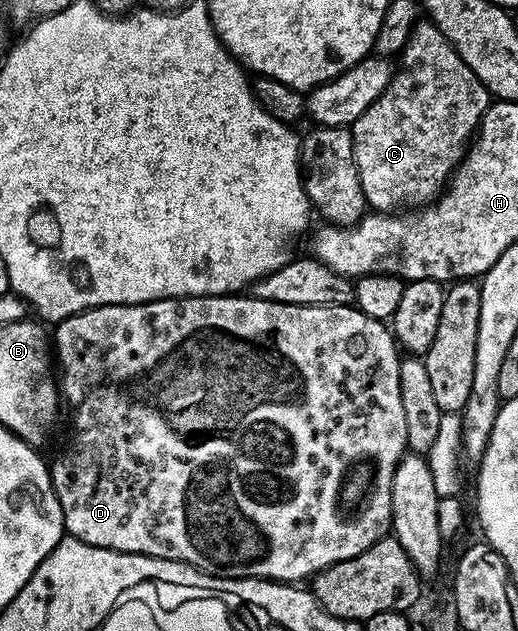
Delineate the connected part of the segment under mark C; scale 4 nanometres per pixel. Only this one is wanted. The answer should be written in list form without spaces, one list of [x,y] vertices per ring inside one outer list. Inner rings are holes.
[[[424,18],[416,25],[408,45],[399,53],[404,72],[397,71],[390,86],[350,126],[352,153],[364,199],[369,209],[389,214],[397,211],[396,204],[408,200],[416,192],[417,205],[429,203],[431,196],[439,197],[462,159],[462,150],[469,147],[480,119],[490,103],[490,93],[458,54],[458,50],[431,19]]]

